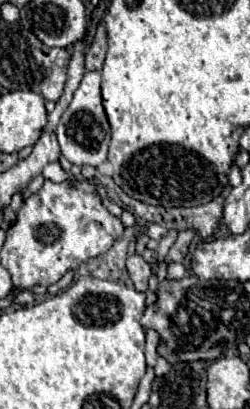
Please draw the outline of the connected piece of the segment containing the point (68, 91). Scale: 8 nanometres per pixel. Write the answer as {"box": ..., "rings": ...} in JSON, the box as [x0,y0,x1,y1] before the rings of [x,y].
{"box":[44,40,88,132],"rings":[[[78,40],[72,48],[72,58],[70,58],[70,64],[68,64],[68,80],[66,80],[66,86],[64,86],[64,92],[60,96],[60,100],[56,102],[56,108],[54,112],[48,113],[48,126],[44,128],[45,132],[52,132],[56,130],[56,126],[60,121],[62,112],[68,108],[70,100],[72,100],[72,94],[74,90],[78,88],[78,82],[82,80],[86,68],[84,68],[84,52],[88,50],[86,46],[86,40]]]}

